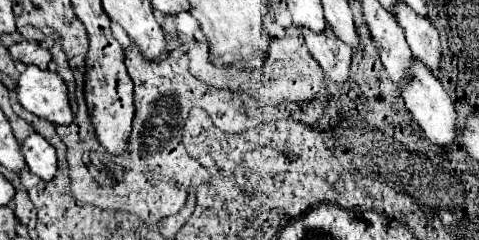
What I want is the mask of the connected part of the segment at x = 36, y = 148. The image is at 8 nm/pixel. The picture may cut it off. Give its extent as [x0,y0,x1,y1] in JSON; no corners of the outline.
[21,133,57,181]

